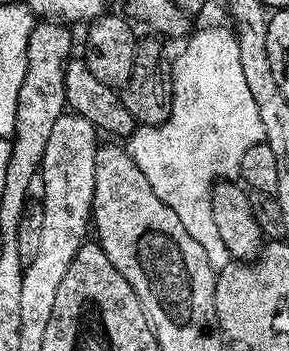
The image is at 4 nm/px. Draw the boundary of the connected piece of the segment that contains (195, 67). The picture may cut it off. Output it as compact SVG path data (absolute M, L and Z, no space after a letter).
M207 26L204 30L197 30L182 43L183 51L176 56L175 67L170 67L169 70L172 79L183 78L183 82L174 83L175 95L169 120L165 120L165 124L160 126L139 126L126 139L125 149L137 164L137 168L145 172L149 188L153 188L153 192L157 192L157 196L161 196L161 200L165 200L165 204L169 204L169 208L177 212L177 220L185 224L185 232L189 232L189 236L193 236L193 240L197 240L197 244L205 248L209 264L218 272L224 270L233 259L213 224L211 188L218 178L223 180L239 178L241 156L245 156L246 150L253 148L253 144L263 141L265 124L261 124L257 104L249 93L249 87L245 85L241 56L237 52L234 33L223 26Z

